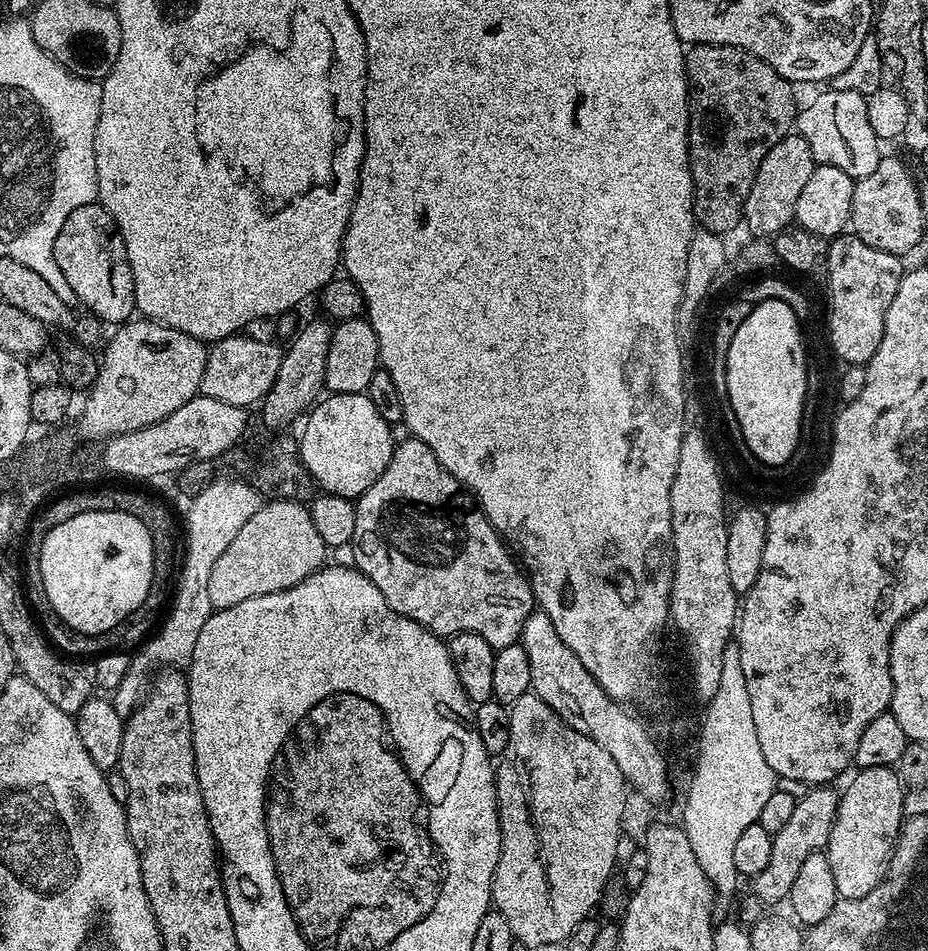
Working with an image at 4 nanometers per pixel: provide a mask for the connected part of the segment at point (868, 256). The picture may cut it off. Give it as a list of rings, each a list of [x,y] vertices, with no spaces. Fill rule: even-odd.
[[[841,234],[828,245],[828,340],[832,348],[844,359],[845,365],[867,365],[874,358],[878,346],[882,342],[882,334],[886,326],[886,314],[890,302],[894,302],[894,294],[898,290],[906,271],[905,261],[886,250],[878,250],[874,246],[866,246],[854,234]]]

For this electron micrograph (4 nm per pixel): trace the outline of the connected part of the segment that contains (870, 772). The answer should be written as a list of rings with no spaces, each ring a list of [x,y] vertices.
[[[862,768],[840,792],[840,805],[830,830],[826,855],[834,870],[837,897],[862,898],[884,882],[892,851],[906,817],[906,789],[892,768]]]

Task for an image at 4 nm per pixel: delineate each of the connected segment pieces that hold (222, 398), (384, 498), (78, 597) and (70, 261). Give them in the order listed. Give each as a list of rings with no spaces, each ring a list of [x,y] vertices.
[[[248,334],[228,336],[224,340],[217,340],[208,348],[208,361],[206,370],[202,374],[200,392],[210,398],[218,398],[218,402],[230,402],[230,406],[248,408],[252,404],[259,405],[274,386],[274,380],[278,378],[280,357],[282,348],[276,344],[267,344],[264,340],[255,340]]]
[[[415,438],[407,439],[401,444],[399,441],[393,447],[392,457],[386,470],[382,470],[382,474],[377,480],[365,492],[360,493],[355,501],[356,517],[354,518],[354,538],[352,539],[354,549],[356,548],[355,567],[366,578],[370,578],[370,582],[374,582],[374,586],[378,586],[378,590],[382,590],[389,606],[394,609],[403,609],[414,622],[418,622],[429,632],[435,632],[441,638],[451,638],[458,632],[473,632],[482,634],[482,638],[486,638],[486,642],[490,642],[490,646],[497,650],[517,643],[520,639],[520,631],[524,629],[526,618],[534,611],[536,604],[536,596],[532,592],[532,585],[529,584],[527,575],[522,571],[521,565],[518,563],[517,557],[510,551],[509,545],[496,531],[496,527],[488,521],[483,511],[468,512],[469,497],[466,495],[465,489],[460,481],[455,480],[438,462],[434,450],[430,450],[430,446],[426,446],[426,442]]]
[[[125,512],[74,514],[74,518],[66,518],[66,522],[54,526],[40,547],[42,586],[46,590],[50,606],[54,606],[58,618],[62,618],[66,626],[87,636],[101,636],[104,632],[109,632],[130,614],[134,614],[138,606],[142,606],[152,585],[155,565],[156,555],[146,526]]]
[[[99,202],[78,206],[78,210],[62,222],[62,231],[54,238],[54,258],[77,301],[84,303],[91,315],[108,326],[119,326],[133,319],[136,312],[134,274],[126,258],[126,246],[114,218]]]

